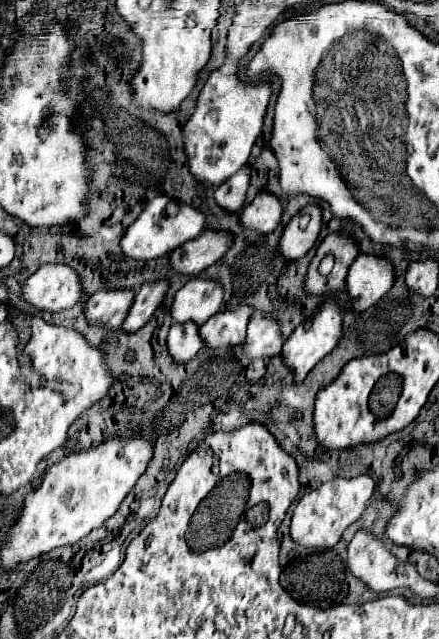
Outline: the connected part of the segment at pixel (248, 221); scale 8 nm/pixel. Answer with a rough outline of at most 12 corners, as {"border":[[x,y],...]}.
{"border":[[271,194],[243,208],[239,224],[267,236],[279,226],[281,202]]}

